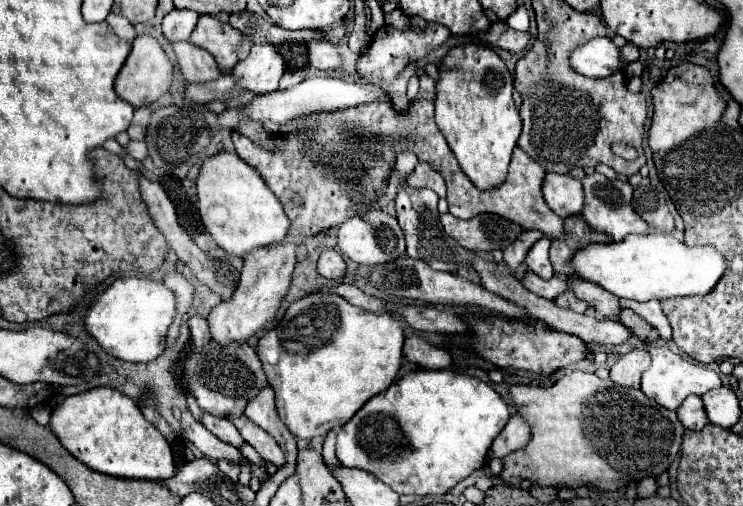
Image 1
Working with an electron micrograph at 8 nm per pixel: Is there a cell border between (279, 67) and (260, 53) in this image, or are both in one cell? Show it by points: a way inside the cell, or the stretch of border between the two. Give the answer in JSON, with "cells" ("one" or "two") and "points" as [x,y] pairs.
{"cells":"one","points":[[270,60]]}

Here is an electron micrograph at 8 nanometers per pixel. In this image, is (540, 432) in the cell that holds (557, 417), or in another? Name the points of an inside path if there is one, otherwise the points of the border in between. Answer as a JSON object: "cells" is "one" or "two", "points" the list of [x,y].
{"cells":"one","points":[[548,422]]}

